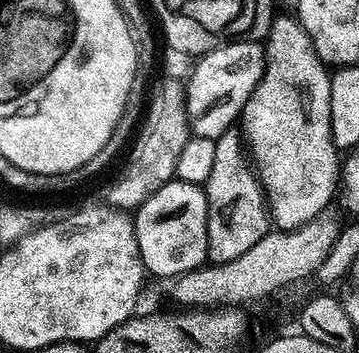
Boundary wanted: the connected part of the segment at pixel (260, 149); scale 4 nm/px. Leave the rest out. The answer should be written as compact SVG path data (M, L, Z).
M293 17L274 18L263 50L265 72L259 85L255 85L255 93L251 93L247 105L241 111L239 123L245 126L243 143L257 181L261 184L272 226L282 231L293 231L326 210L332 204L329 202L337 187L339 191L343 163L339 158L339 149L333 144L331 129L331 71L322 63L319 53L315 53L311 37L307 37Z

